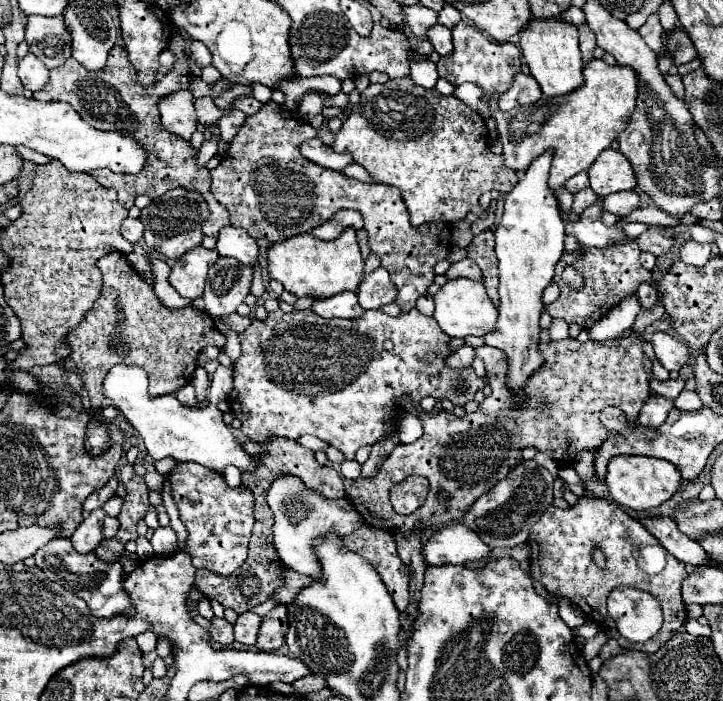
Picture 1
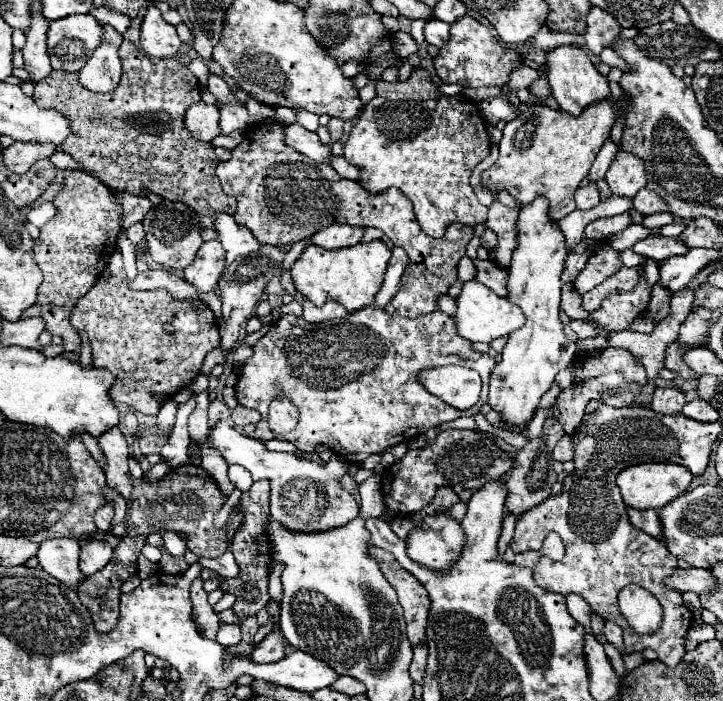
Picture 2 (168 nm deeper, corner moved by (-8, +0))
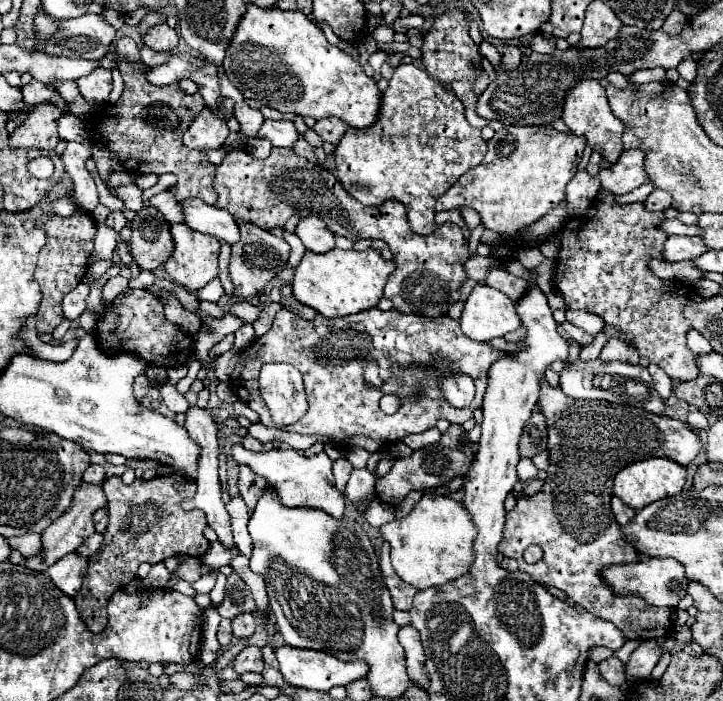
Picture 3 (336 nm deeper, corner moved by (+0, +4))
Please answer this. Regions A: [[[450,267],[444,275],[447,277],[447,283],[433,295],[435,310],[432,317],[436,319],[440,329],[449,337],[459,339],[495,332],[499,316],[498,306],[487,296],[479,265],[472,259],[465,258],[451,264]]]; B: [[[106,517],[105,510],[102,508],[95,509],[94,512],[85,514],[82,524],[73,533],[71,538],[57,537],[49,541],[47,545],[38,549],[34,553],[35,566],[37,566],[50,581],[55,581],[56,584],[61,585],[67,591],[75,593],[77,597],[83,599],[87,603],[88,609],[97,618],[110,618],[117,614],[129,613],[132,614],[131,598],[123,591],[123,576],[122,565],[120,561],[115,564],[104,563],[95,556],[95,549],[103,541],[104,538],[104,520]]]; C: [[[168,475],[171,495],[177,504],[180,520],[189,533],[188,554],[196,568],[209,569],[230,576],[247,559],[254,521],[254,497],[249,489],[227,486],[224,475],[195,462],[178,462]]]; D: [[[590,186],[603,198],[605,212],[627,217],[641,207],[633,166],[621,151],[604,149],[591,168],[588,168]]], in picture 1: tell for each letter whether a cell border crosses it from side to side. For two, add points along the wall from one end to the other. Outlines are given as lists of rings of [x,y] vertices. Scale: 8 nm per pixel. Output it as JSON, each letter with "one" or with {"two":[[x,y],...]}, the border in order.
{"A":{"two":[[447,280],[466,277],[482,283]]},"B":{"two":[[70,538],[70,542],[77,552],[82,554],[93,552]]},"C":"one","D":{"two":[[633,191],[617,191],[603,198]]}}

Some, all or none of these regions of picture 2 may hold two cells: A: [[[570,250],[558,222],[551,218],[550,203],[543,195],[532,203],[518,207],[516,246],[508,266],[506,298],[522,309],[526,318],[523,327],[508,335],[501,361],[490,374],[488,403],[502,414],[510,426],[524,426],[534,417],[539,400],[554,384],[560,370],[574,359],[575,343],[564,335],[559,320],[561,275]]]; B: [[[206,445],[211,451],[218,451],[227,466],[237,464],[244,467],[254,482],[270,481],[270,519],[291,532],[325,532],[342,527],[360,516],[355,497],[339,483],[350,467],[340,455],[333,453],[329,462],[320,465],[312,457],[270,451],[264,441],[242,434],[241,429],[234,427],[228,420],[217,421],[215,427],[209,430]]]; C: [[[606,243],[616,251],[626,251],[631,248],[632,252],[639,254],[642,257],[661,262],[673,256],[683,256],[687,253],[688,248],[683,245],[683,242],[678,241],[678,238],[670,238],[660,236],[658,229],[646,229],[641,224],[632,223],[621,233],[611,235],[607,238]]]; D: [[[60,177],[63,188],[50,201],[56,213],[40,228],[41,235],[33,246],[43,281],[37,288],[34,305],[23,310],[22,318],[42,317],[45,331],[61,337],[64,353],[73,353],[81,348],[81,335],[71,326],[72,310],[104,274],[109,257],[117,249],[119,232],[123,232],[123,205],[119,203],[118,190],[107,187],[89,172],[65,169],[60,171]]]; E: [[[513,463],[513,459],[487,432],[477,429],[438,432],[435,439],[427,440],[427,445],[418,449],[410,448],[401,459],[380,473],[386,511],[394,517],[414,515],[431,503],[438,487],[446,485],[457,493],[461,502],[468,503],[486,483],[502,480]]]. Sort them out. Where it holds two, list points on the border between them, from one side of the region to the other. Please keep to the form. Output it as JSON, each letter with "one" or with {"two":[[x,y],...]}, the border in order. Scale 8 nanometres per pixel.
{"A":"one","B":"one","C":{"two":[[659,236],[647,235],[629,247]]},"D":"one","E":"one"}

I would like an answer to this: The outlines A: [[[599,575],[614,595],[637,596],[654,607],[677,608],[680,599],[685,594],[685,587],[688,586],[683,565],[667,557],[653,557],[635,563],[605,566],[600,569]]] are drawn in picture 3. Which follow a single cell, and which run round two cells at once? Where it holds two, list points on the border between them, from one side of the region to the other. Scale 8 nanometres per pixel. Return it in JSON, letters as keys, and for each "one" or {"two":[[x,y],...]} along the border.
{"A":"one"}

